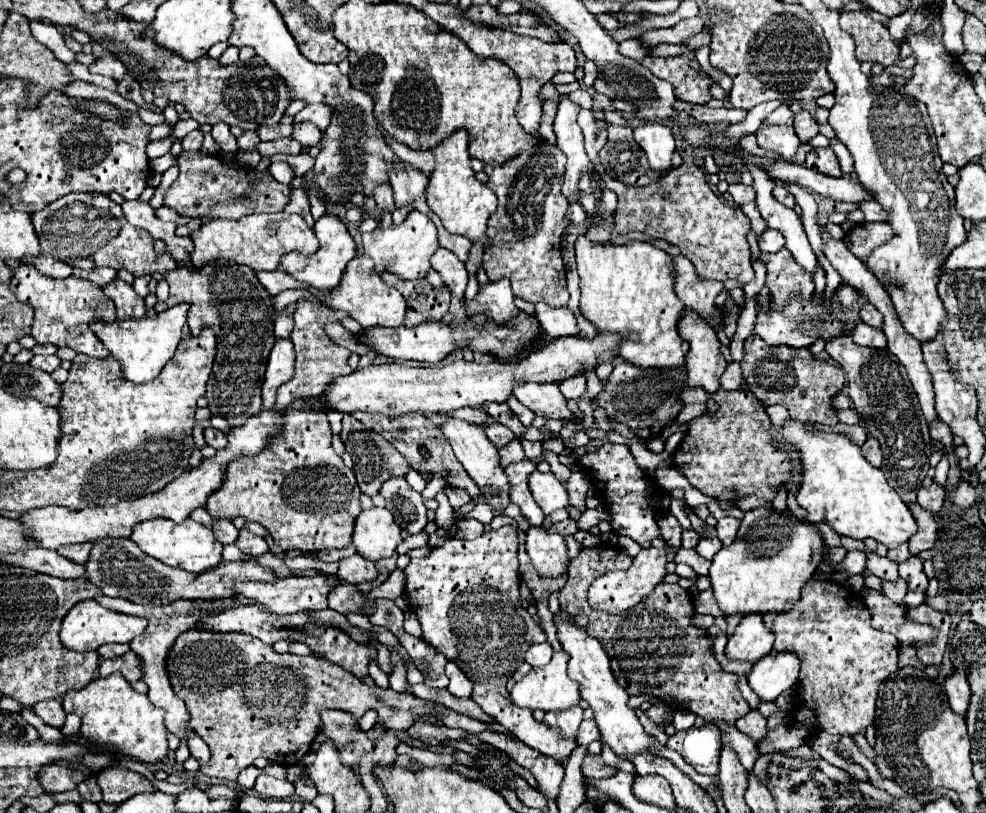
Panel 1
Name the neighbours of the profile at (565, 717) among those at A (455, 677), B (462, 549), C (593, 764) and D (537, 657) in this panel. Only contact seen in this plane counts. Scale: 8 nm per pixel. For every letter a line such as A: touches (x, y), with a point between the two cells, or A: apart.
A: apart
B: touches (559, 730)
C: apart
D: apart

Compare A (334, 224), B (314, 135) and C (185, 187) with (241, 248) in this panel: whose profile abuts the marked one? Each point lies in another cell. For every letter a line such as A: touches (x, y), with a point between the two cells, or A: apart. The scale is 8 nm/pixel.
A: touches (302, 254)
B: apart
C: touches (243, 216)

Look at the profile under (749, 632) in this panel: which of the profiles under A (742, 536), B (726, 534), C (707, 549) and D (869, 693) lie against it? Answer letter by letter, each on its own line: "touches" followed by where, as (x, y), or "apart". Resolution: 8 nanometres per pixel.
A: touches (752, 614)
B: apart
C: apart
D: touches (770, 631)

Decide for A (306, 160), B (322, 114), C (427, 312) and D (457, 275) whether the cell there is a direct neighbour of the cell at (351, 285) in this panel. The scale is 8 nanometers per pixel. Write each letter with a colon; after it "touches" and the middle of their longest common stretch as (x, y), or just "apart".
A: apart
B: apart
C: touches (399, 292)
D: apart

